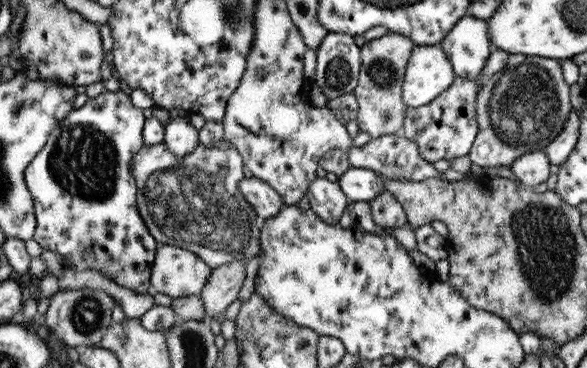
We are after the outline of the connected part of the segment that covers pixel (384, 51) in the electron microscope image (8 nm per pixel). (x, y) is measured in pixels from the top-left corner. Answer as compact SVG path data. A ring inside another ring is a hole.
M388 32L359 47L361 63L356 87L351 94L355 96L358 106L355 121L359 133L366 133L370 139L384 134L399 134L402 130L402 120L404 120L405 111L408 108L402 103L402 81L413 45L409 38Z

